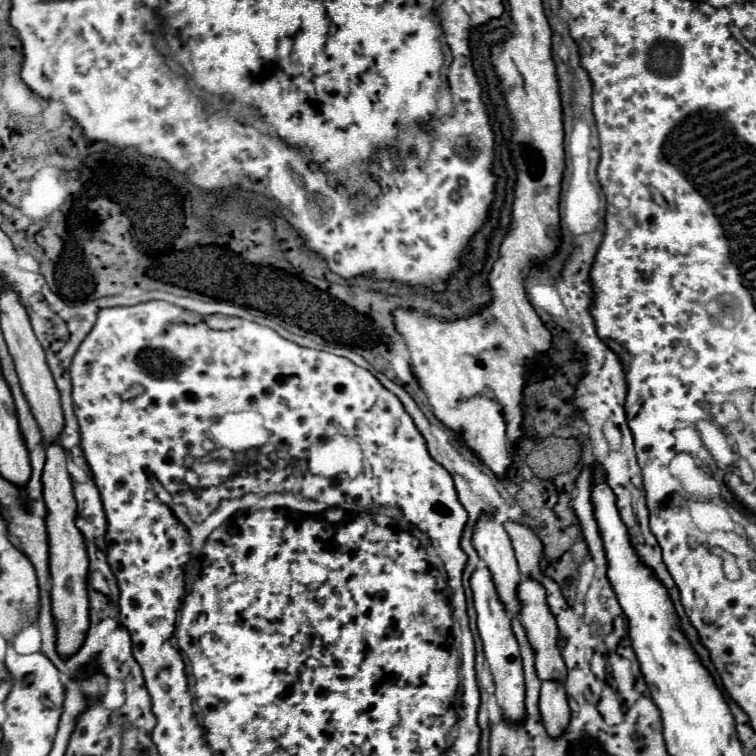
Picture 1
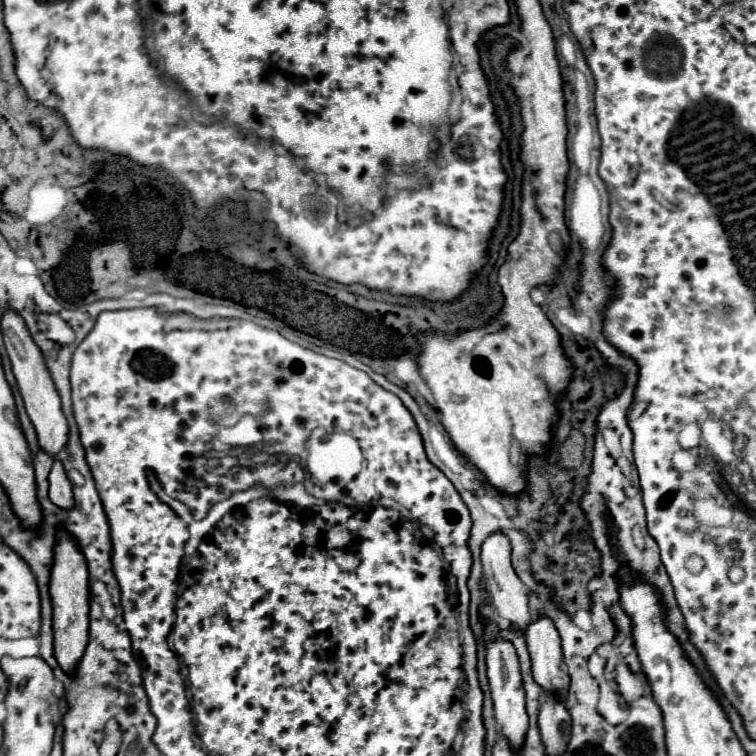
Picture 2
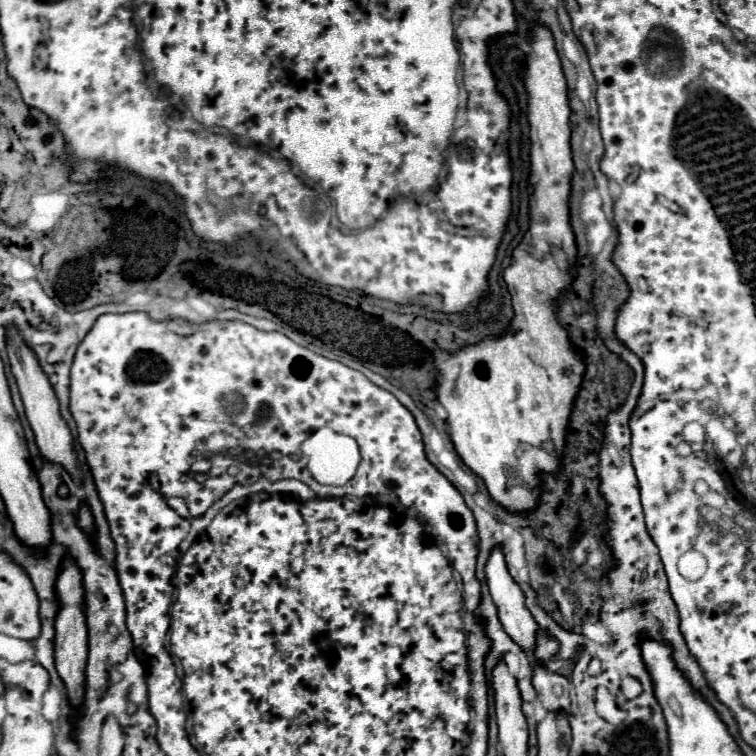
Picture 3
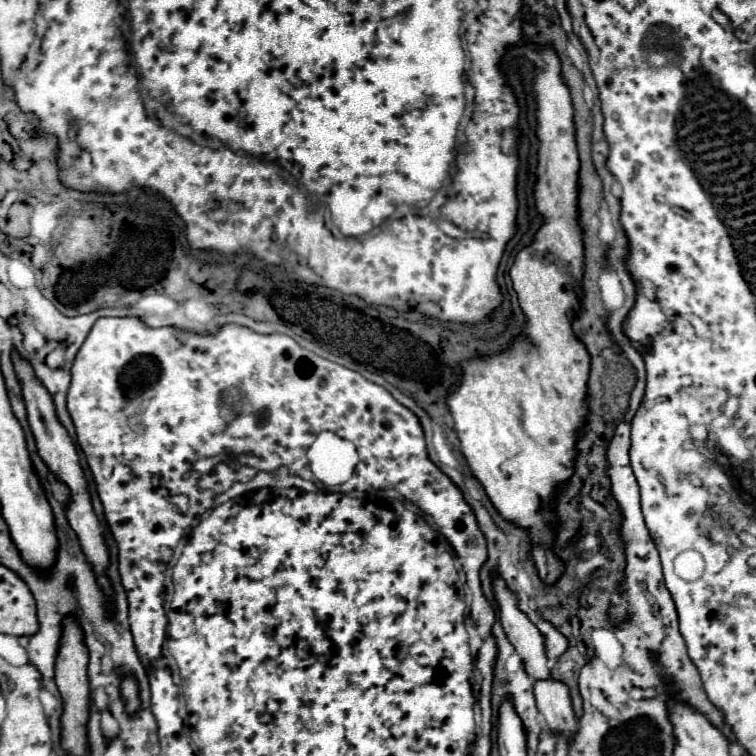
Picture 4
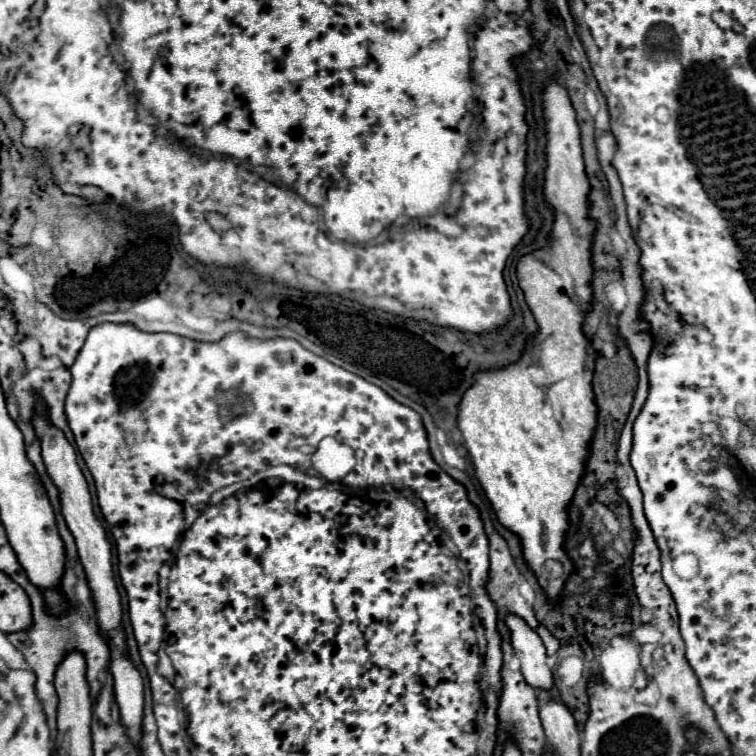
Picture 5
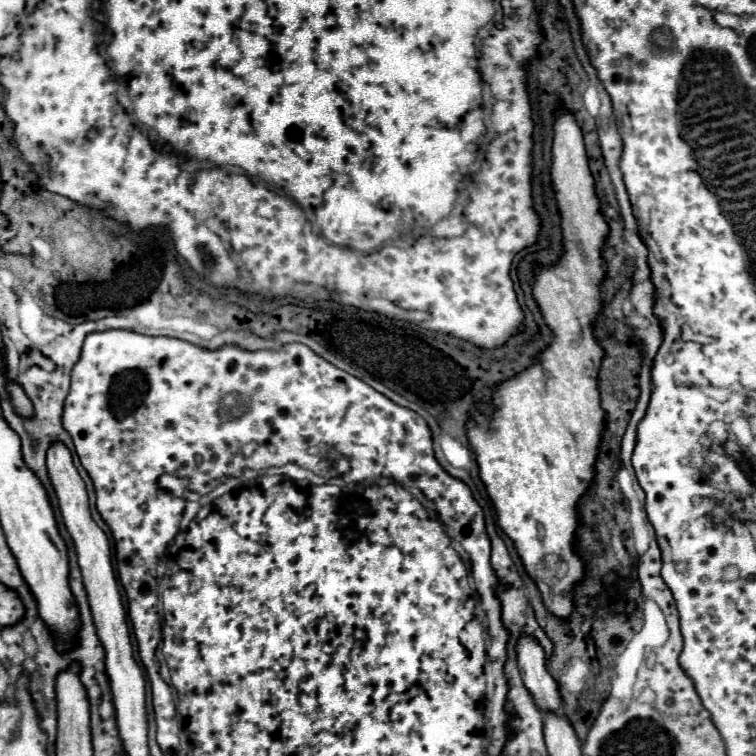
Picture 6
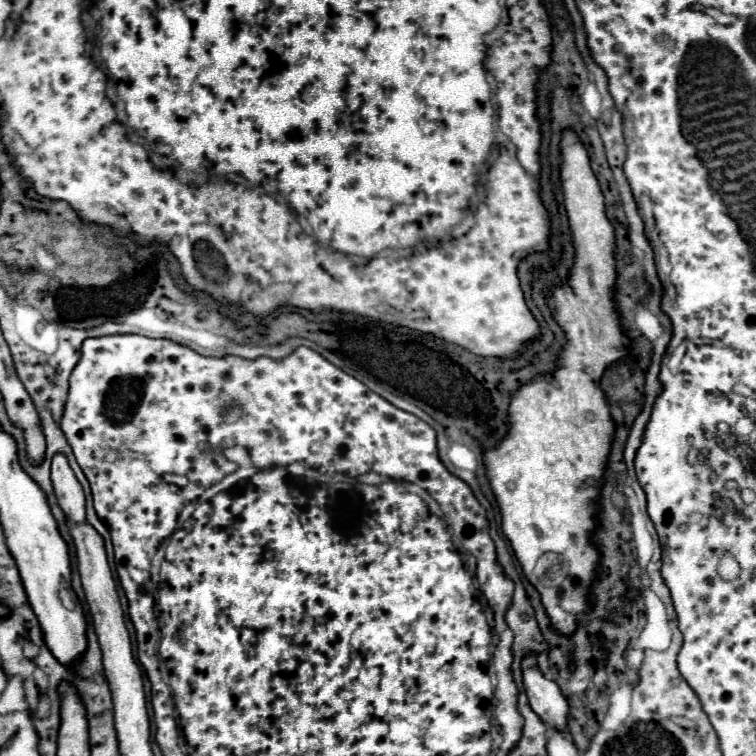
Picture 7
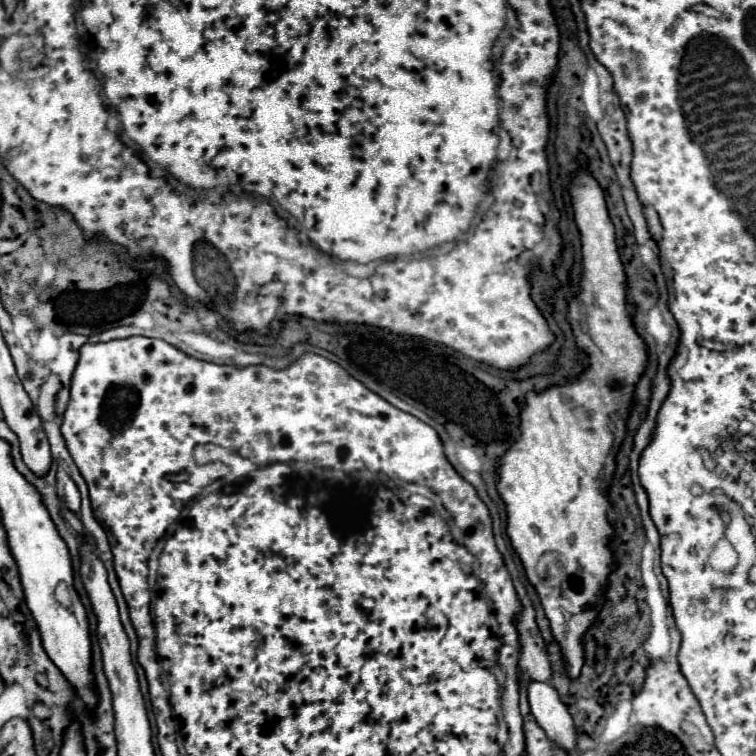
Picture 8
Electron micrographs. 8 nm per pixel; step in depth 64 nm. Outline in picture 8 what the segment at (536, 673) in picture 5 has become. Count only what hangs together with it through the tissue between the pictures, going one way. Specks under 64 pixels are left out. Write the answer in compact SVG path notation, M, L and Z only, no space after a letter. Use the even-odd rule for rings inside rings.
M530 682L528 702L536 722L544 728L546 736L574 754L572 750L576 750L576 730L566 704L558 696L558 690L548 682Z

